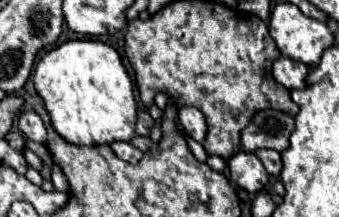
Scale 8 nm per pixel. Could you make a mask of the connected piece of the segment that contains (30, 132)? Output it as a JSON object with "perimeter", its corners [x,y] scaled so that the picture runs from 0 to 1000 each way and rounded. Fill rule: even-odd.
{"perimeter":[[[71,507],[59,535],[53,535],[53,590],[59,608],[83,636],[83,645],[100,645],[100,654],[136,654],[136,590],[118,553],[118,535],[100,516],[100,507]]]}

